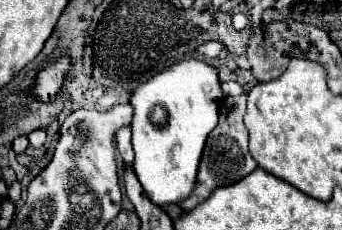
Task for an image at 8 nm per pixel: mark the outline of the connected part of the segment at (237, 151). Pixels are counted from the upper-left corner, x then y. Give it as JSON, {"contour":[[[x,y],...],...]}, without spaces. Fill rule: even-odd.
{"contour":[[[245,94],[243,96],[227,96],[221,104],[219,110],[219,124],[217,128],[209,134],[205,148],[203,148],[203,156],[201,156],[201,164],[199,164],[199,174],[197,174],[197,184],[191,192],[189,198],[185,198],[183,202],[179,202],[181,210],[193,210],[199,202],[203,202],[215,188],[219,186],[227,186],[227,184],[235,184],[241,178],[245,178],[247,174],[251,174],[257,168],[257,162],[249,156],[247,150],[247,128],[243,124],[243,116],[245,116]]]}

